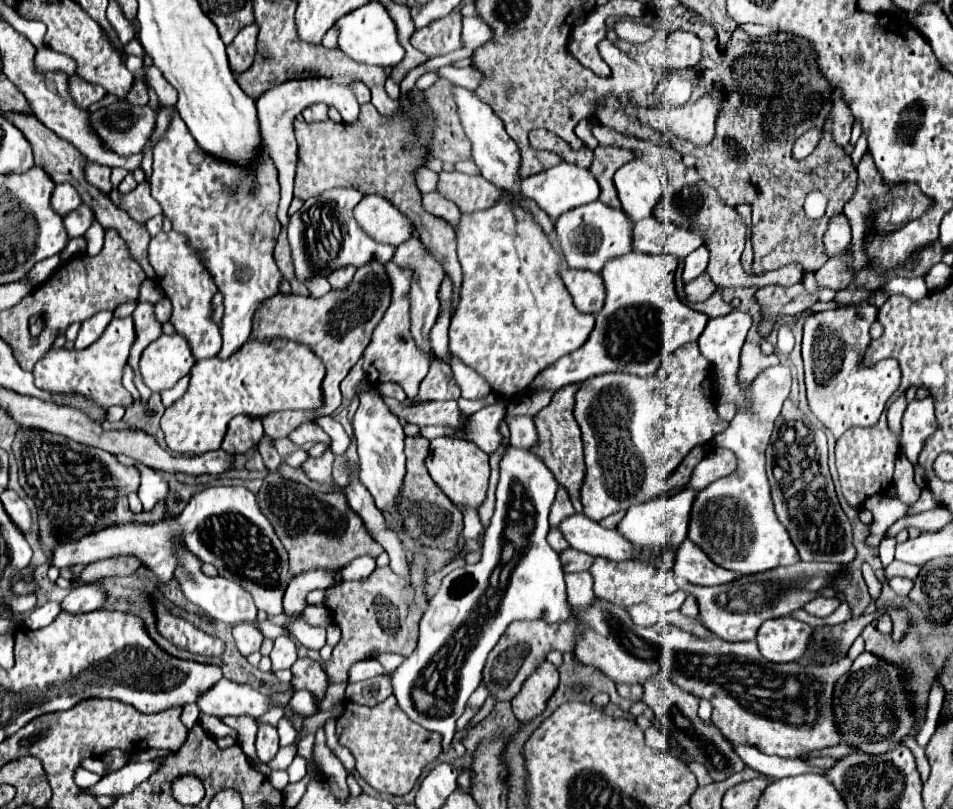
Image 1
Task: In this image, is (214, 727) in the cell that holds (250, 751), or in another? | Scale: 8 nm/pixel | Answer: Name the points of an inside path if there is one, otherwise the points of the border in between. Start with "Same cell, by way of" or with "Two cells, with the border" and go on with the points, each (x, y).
Two cells, with the border (221, 718), (221, 721), (225, 723), (225, 725), (232, 727), (235, 731), (237, 731), (237, 733), (239, 733), (239, 738), (237, 741)

